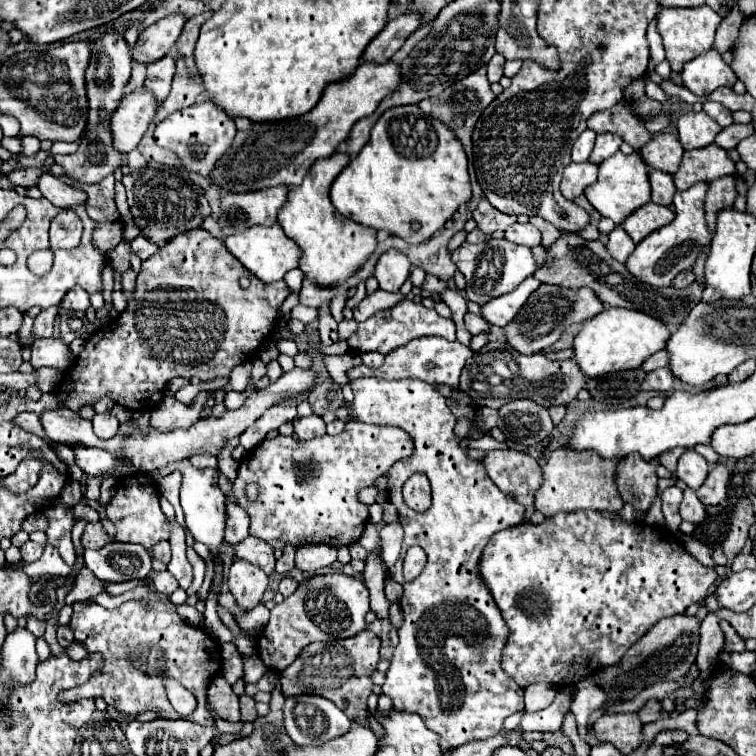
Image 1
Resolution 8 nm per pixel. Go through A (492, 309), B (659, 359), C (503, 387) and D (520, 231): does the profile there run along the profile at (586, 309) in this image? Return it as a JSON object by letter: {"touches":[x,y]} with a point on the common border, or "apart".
{"A":{"touches":[524,304]},"B":"apart","C":{"touches":[521,351]},"D":"apart"}

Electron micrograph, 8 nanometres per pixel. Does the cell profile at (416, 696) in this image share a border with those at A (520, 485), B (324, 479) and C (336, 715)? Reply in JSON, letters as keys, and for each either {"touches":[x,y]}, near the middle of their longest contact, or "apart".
{"A":{"touches":[498,487]},"B":{"touches":[391,426]},"C":"apart"}

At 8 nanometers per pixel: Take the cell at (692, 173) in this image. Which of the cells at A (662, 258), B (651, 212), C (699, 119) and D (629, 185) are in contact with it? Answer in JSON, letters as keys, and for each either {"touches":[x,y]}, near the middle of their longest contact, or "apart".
{"A":{"touches":[692,184]},"B":"apart","C":{"touches":[698,147]},"D":"apart"}

